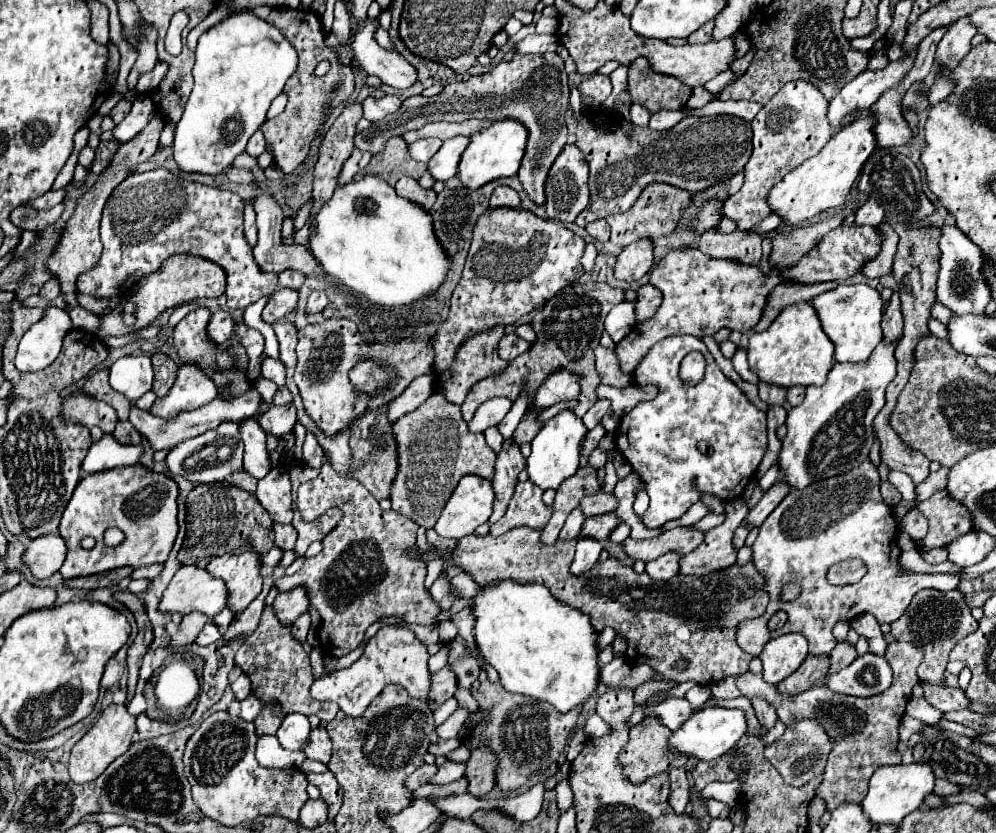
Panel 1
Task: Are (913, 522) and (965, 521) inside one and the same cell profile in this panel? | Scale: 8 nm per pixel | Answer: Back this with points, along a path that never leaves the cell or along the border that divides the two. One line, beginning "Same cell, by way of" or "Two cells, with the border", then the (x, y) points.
Two cells, with the border (914, 507), (921, 514), (924, 514), (924, 517), (929, 521), (928, 535), (921, 540), (918, 548)

